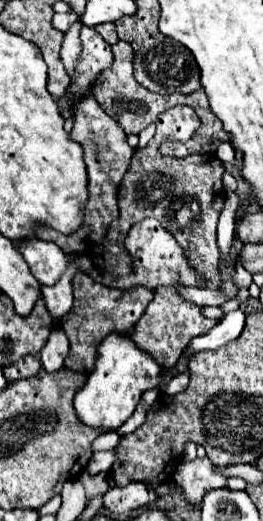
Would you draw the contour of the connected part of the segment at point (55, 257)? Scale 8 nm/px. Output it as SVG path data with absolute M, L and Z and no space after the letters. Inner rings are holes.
M31 238L19 244L19 252L43 286L53 286L67 268L67 254L53 242Z

